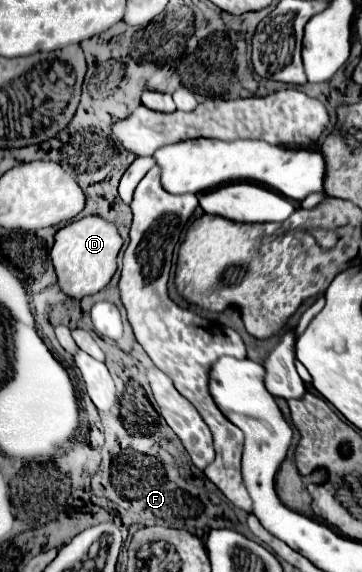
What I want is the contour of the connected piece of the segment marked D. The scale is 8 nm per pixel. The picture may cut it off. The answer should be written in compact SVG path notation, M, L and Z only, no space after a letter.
M90 215L60 227L54 235L54 247L50 251L60 289L74 299L82 299L84 295L92 295L104 289L116 271L116 255L120 247L122 237L118 235L116 227L102 217Z

